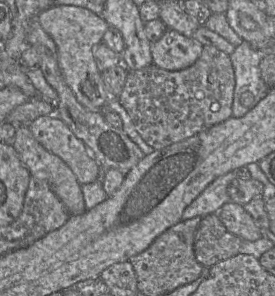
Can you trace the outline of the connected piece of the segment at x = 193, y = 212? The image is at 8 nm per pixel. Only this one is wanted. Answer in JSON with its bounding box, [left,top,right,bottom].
[182,171,236,220]

